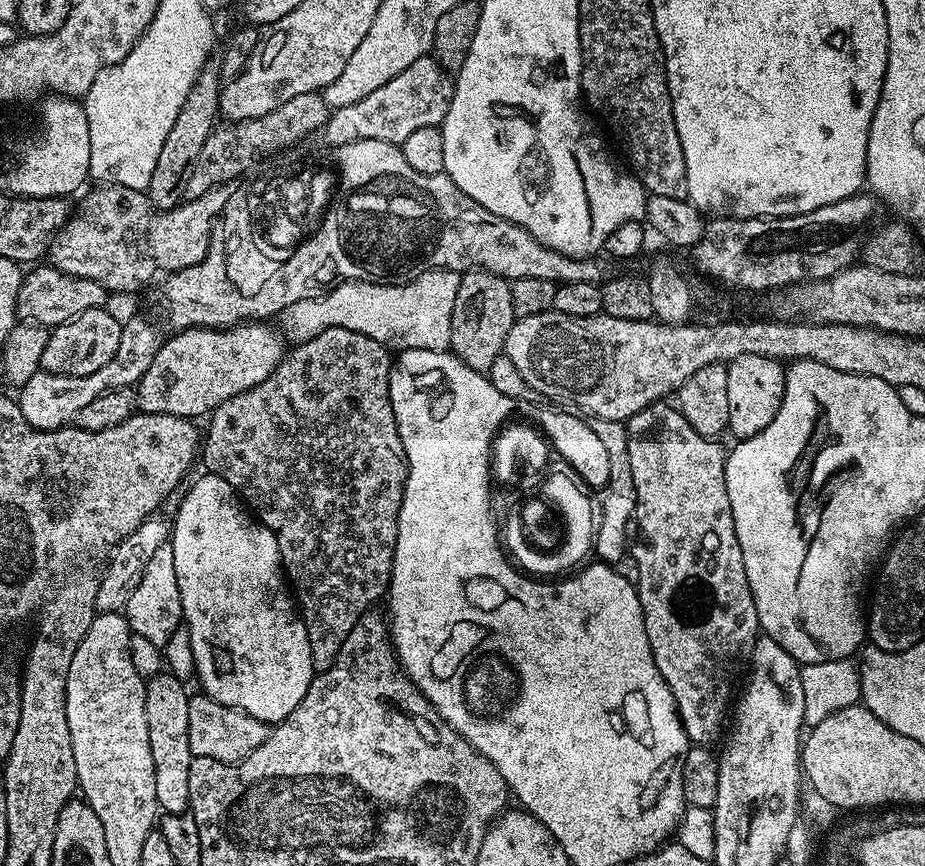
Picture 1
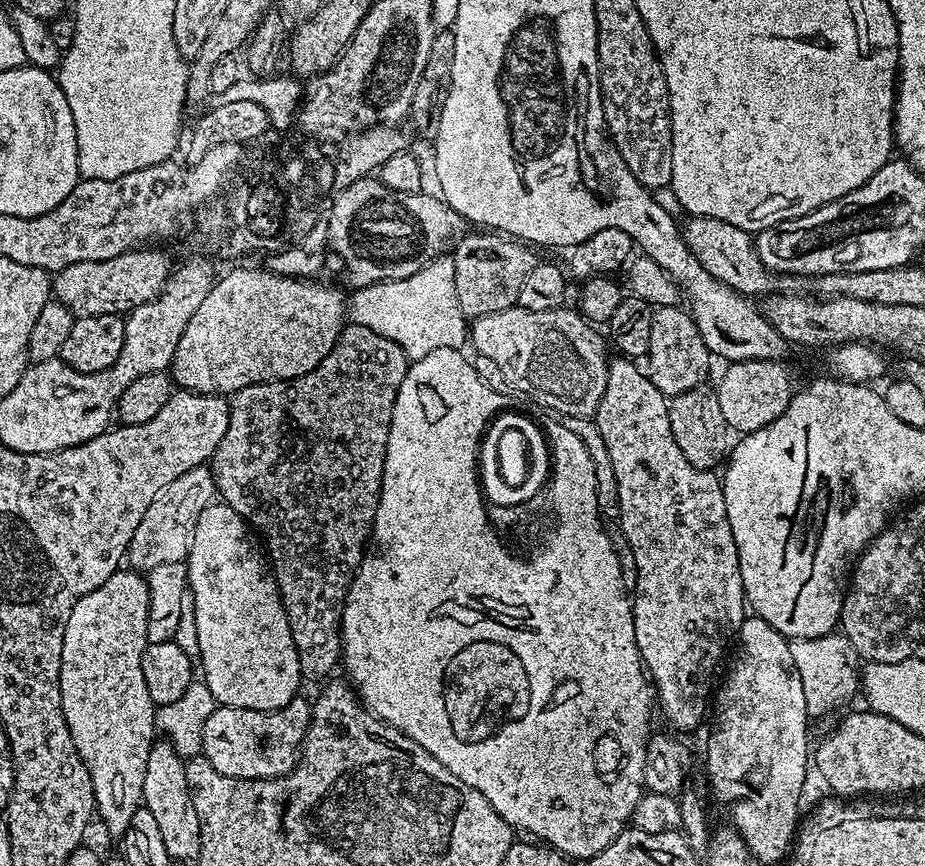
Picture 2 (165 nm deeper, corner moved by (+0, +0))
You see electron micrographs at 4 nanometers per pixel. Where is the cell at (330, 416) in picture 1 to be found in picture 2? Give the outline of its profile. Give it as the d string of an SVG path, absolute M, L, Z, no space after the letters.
M345 323L340 336L334 342L330 354L310 370L310 374L296 376L292 380L275 380L265 384L246 386L242 390L231 393L228 400L230 420L226 426L226 434L222 434L222 442L218 442L218 450L212 455L210 467L216 477L216 490L219 499L247 520L257 533L264 535L270 553L270 571L276 581L276 589L280 592L280 601L284 604L286 618L290 622L290 634L294 638L294 650L298 650L298 666L300 675L305 681L320 680L324 682L342 660L340 646L340 609L344 607L344 599L348 596L348 587L356 574L356 567L364 557L364 549L368 547L368 537L372 535L372 523L380 501L382 474L386 462L386 446L390 438L390 422L396 410L396 395L402 386L402 378L408 373L409 359L396 342L376 334L366 326Z

